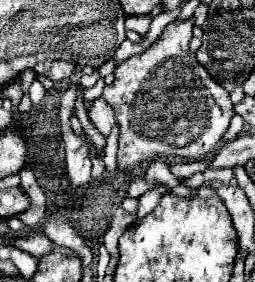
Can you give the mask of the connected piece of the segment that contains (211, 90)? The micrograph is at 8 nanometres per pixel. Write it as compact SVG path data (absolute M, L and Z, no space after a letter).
M194 18L170 22L144 54L124 60L114 70L114 84L104 88L102 98L114 108L120 126L120 170L132 170L154 156L200 160L228 130L234 116L230 96L190 52L192 28Z

